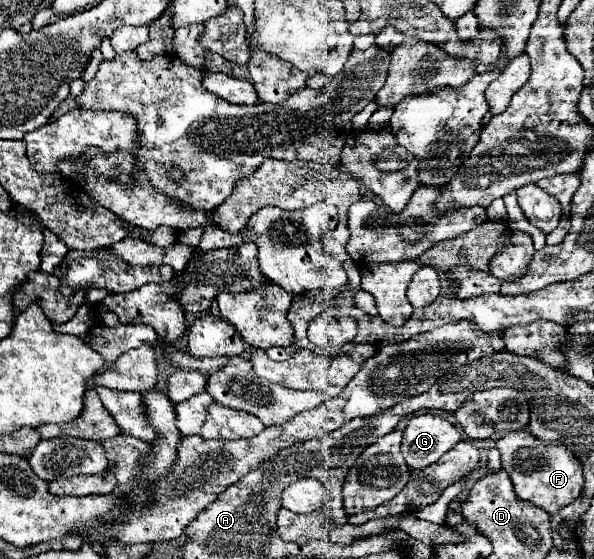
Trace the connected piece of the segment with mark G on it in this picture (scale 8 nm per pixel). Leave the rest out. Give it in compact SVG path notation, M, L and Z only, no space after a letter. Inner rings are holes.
M420 414L414 416L402 438L402 456L408 468L426 468L440 460L450 448L460 442L460 432L444 416Z

